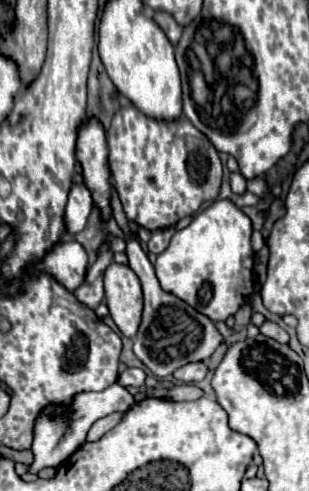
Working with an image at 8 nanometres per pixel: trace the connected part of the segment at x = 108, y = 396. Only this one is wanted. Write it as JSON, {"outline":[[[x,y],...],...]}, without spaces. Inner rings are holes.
{"outline":[[[118,383],[110,385],[104,391],[98,393],[78,393],[74,395],[70,405],[48,405],[40,411],[40,415],[34,421],[34,441],[32,441],[32,453],[34,453],[34,463],[30,465],[30,471],[38,474],[44,467],[58,467],[62,465],[76,449],[84,445],[86,433],[92,427],[94,421],[114,413],[114,411],[128,411],[134,405],[134,397]]]}

